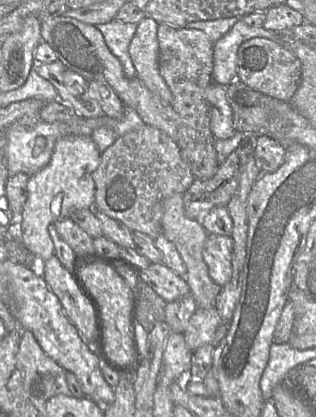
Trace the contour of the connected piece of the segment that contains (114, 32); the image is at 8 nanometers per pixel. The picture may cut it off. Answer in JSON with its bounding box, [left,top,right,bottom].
[95,19,138,79]

